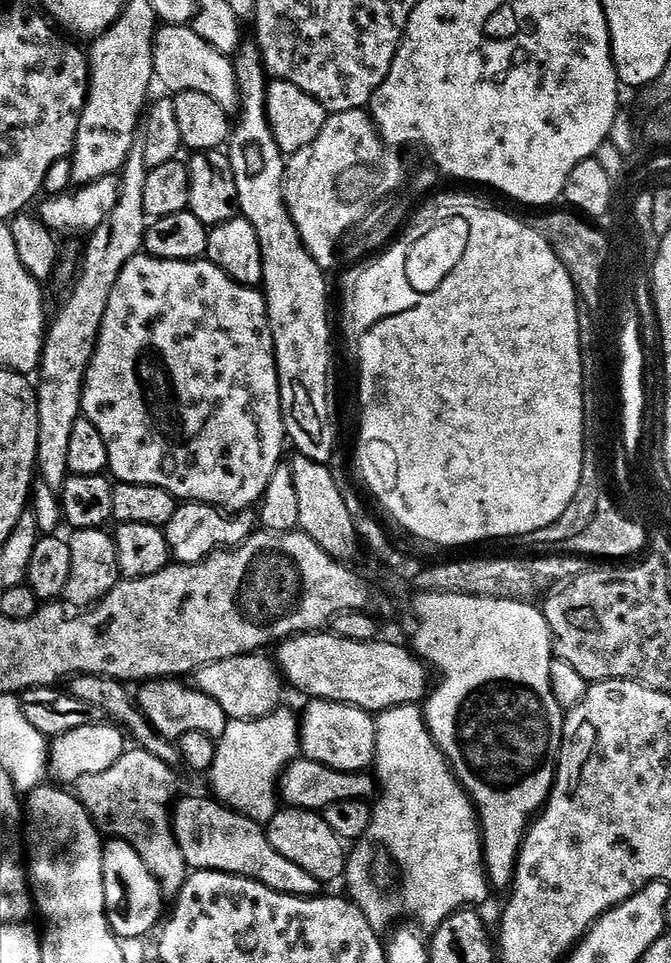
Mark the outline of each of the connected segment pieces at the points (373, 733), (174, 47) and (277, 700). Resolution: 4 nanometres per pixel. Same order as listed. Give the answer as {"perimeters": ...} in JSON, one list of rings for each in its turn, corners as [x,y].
{"perimeters":[[[[313,699],[311,701],[312,704],[309,706],[308,710],[305,712],[304,716],[302,715],[302,752],[305,757],[309,760],[317,760],[318,762],[322,762],[326,766],[330,766],[336,770],[346,770],[347,772],[367,772],[373,766],[372,763],[377,763],[378,753],[382,748],[382,737],[380,735],[380,730],[378,727],[378,720],[373,713],[364,712],[360,708],[355,708],[353,704],[336,704],[333,700],[318,700]]],[[[167,24],[156,33],[152,46],[152,66],[154,76],[169,88],[172,94],[178,92],[197,92],[206,94],[225,108],[229,114],[241,107],[240,80],[236,76],[233,57],[220,52],[196,33],[195,27],[187,24]]],[[[249,654],[207,664],[198,673],[199,687],[214,696],[233,717],[240,716],[236,718],[241,721],[258,720],[262,716],[271,716],[283,705],[280,703],[284,700],[284,684],[286,686],[285,677],[277,661],[272,660],[267,660],[264,654]]]]}

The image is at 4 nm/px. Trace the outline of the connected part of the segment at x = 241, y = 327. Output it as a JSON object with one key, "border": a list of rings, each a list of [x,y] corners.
{"border":[[[139,254],[128,262],[110,295],[100,341],[85,382],[83,407],[83,415],[112,441],[115,463],[121,464],[120,472],[124,475],[123,483],[158,486],[171,492],[177,501],[214,504],[217,508],[229,510],[248,510],[251,504],[259,505],[272,479],[281,471],[284,447],[288,444],[286,392],[276,360],[277,339],[272,317],[268,313],[267,295],[259,287],[240,284],[211,260],[163,260],[157,256]]]}

